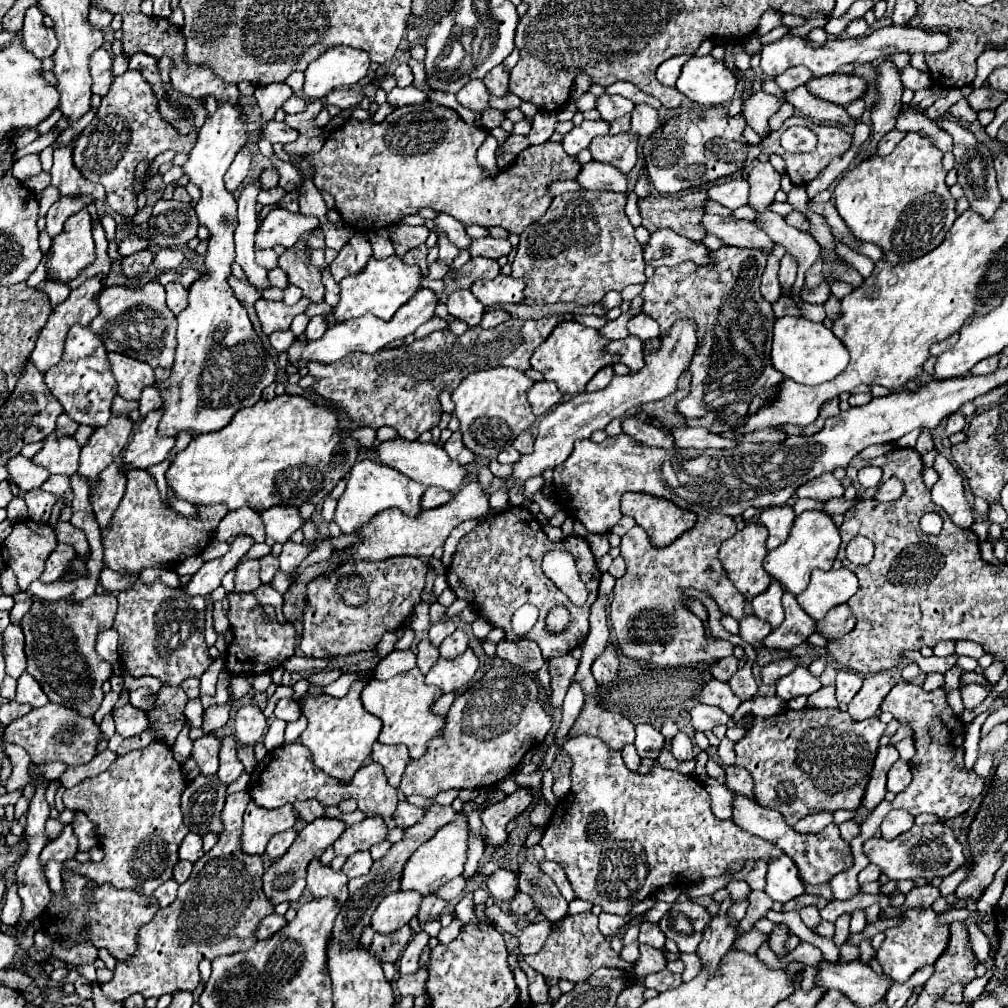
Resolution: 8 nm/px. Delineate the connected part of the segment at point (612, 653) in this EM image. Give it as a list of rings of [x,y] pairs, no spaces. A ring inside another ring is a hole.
[[[608,643],[608,649],[602,653],[602,657],[598,657],[592,663],[592,675],[600,685],[616,683],[616,679],[618,679],[618,657],[616,657],[616,649],[612,643]]]

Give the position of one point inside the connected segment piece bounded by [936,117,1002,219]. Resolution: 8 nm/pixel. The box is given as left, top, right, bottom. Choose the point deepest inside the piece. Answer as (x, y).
(974, 163)

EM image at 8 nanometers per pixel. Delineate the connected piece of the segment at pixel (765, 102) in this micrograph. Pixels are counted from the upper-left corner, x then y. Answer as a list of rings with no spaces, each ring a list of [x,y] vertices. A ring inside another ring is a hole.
[[[758,91],[752,97],[742,97],[742,113],[740,115],[764,139],[770,135],[768,119],[780,109],[780,105],[782,103],[774,95]]]

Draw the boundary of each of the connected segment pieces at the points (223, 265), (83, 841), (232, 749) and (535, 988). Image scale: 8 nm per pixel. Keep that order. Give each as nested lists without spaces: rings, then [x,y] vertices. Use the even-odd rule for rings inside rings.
[[[222,105],[212,117],[208,117],[208,121],[198,131],[198,141],[190,151],[188,161],[182,165],[182,171],[190,179],[190,183],[194,183],[202,191],[202,197],[196,203],[196,213],[198,213],[198,221],[208,227],[210,237],[208,237],[208,249],[204,259],[206,271],[190,285],[188,307],[178,315],[178,335],[176,335],[178,347],[172,365],[174,373],[166,381],[158,383],[164,399],[164,415],[158,427],[162,435],[178,435],[184,429],[192,431],[194,435],[222,429],[224,425],[228,425],[228,421],[238,409],[252,407],[256,401],[260,401],[262,389],[266,389],[276,377],[276,365],[272,357],[266,353],[260,337],[256,335],[248,319],[246,309],[240,305],[240,301],[236,301],[228,285],[228,277],[232,273],[230,267],[234,263],[234,229],[238,217],[236,217],[236,199],[232,197],[232,193],[226,191],[224,175],[232,165],[236,153],[246,145],[248,131],[244,119],[246,115],[240,115],[232,105]]]
[[[76,811],[76,817],[72,821],[72,827],[74,827],[74,835],[78,837],[78,851],[90,851],[90,847],[94,847],[98,843],[96,827],[88,819],[86,813]]]
[[[226,737],[222,741],[222,747],[220,747],[220,771],[218,771],[218,779],[224,785],[230,785],[242,773],[244,773],[244,767],[236,759],[236,741],[232,737]]]
[[[518,955],[518,961],[520,961],[520,967],[522,967],[522,971],[526,973],[528,983],[530,983],[528,993],[530,993],[532,1003],[536,1003],[536,1005],[546,1003],[550,997],[548,997],[548,985],[546,985],[546,981],[544,981],[544,975],[540,975],[540,973],[536,973],[532,967],[528,967],[526,961],[524,961],[524,955]]]

